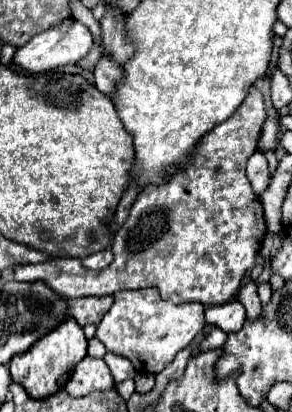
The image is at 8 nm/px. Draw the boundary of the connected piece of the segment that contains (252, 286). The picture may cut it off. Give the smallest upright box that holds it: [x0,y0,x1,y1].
[237,282,261,318]

